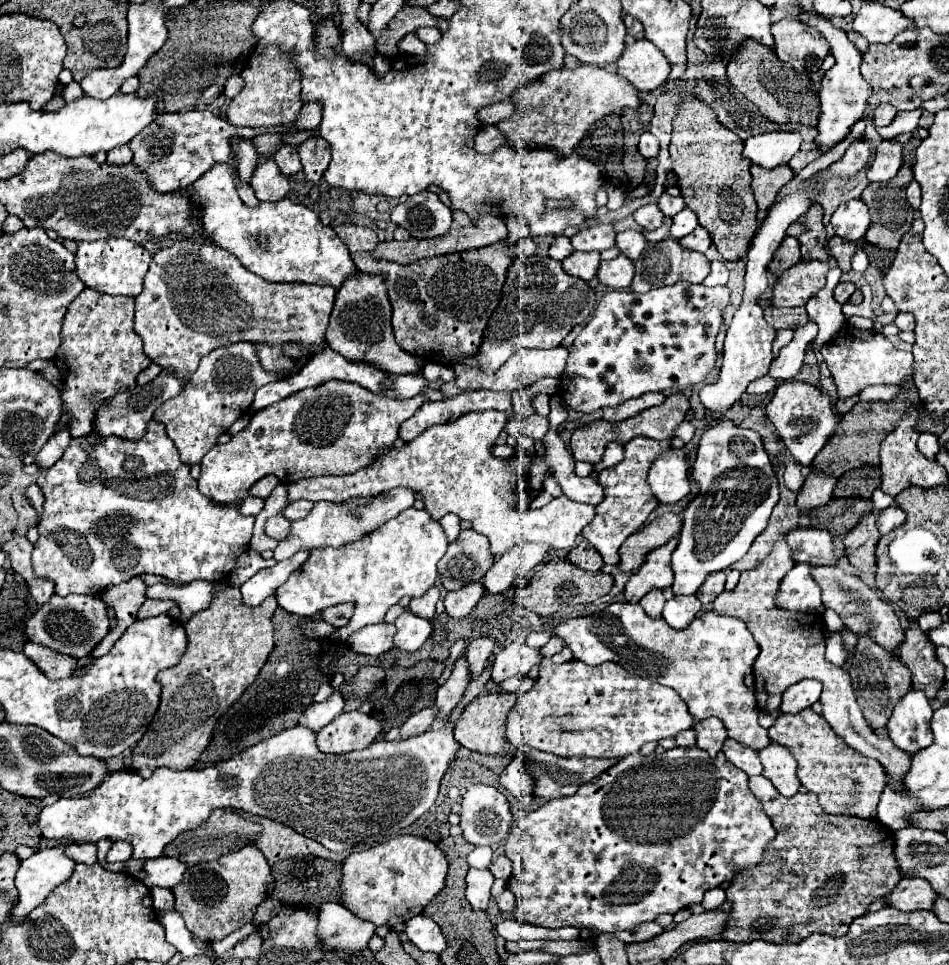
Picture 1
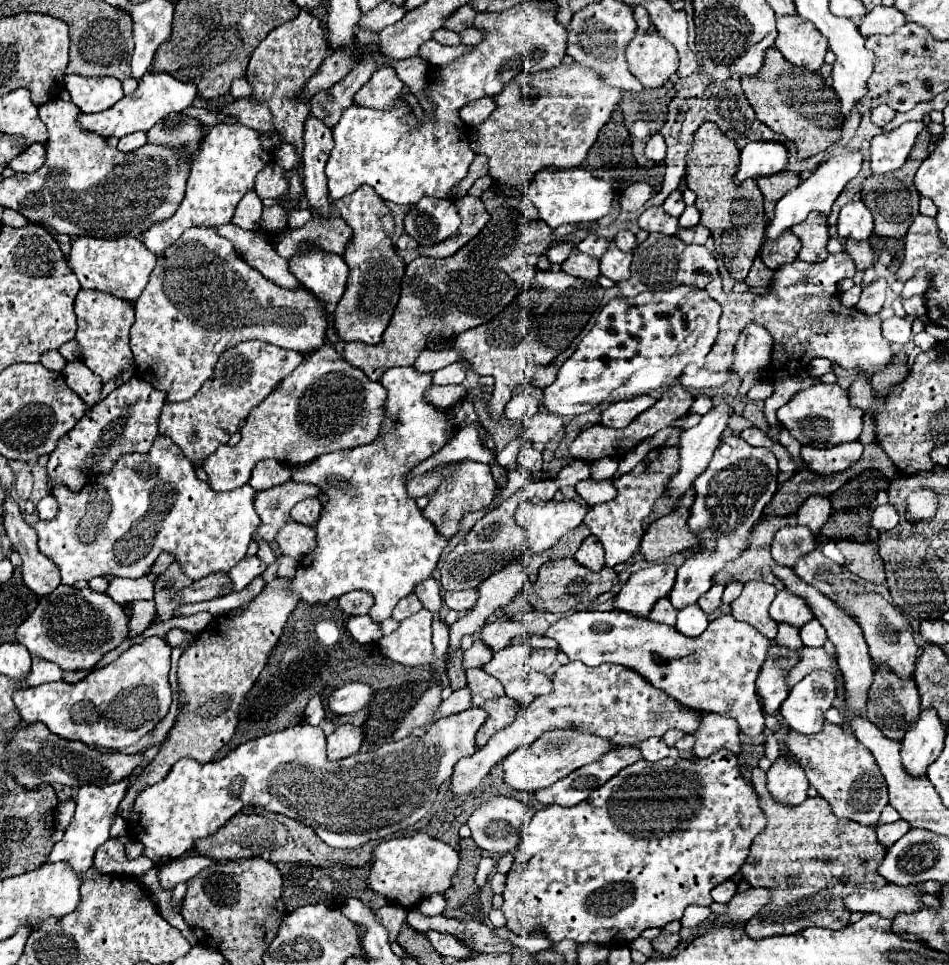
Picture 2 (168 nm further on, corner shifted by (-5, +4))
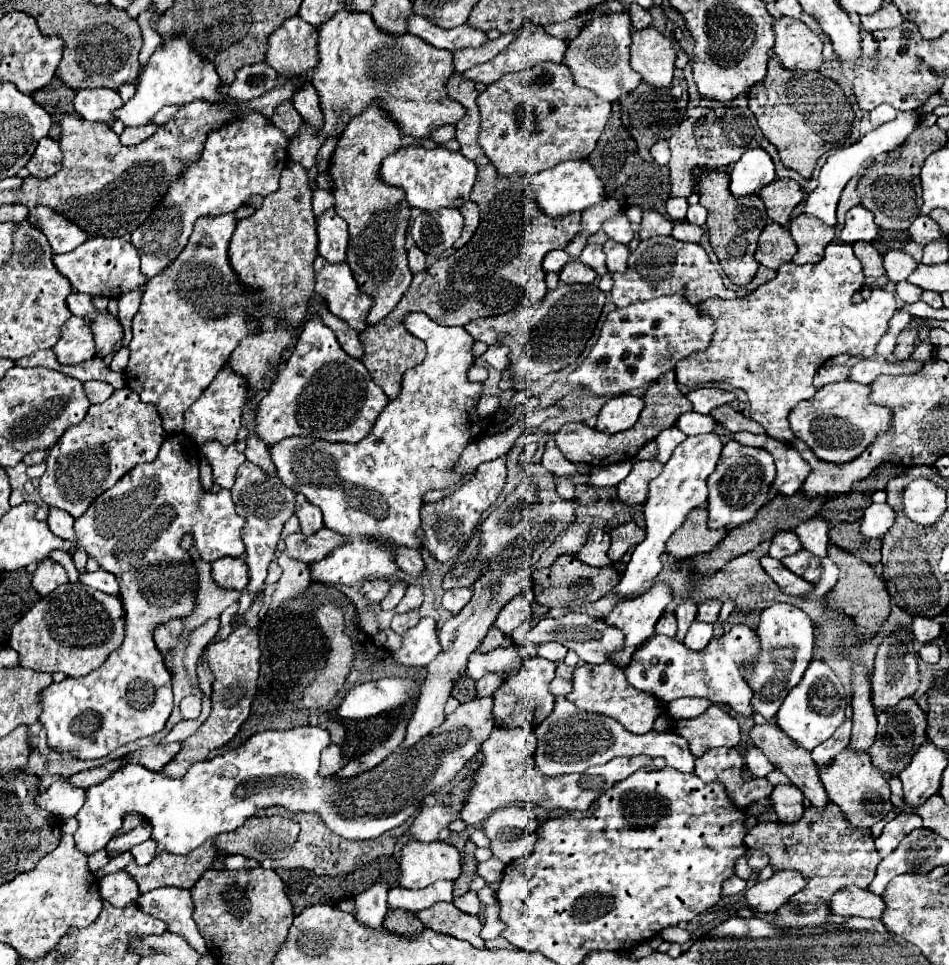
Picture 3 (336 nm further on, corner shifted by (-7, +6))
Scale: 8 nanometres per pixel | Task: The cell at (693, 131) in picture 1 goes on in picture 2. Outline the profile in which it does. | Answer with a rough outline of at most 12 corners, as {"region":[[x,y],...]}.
{"region":[[712,122],[696,132],[686,184],[730,278],[764,242],[756,180]]}

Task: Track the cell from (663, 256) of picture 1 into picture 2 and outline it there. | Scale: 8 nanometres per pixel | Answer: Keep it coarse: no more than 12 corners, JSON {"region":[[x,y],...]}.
{"region":[[650,234],[634,250],[620,296],[680,284],[706,288],[718,262],[706,246]]}

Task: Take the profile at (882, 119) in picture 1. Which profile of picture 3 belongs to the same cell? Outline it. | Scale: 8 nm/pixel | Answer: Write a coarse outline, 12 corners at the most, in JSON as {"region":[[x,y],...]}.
{"region":[[880,104],[870,112],[874,126],[894,120],[892,106]]}

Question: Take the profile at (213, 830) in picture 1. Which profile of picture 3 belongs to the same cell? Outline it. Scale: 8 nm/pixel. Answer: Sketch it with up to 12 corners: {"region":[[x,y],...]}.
{"region":[[254,816],[216,836],[220,856],[262,864],[294,846],[298,822]]}

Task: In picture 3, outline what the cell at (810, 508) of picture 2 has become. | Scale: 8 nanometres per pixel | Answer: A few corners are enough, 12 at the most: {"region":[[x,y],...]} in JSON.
{"region":[[822,516],[800,522],[802,548],[824,558],[830,524]]}

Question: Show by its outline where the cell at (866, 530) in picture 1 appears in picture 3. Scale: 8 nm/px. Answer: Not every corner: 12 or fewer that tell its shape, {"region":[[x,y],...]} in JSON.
{"region":[[830,544],[840,576],[828,606],[868,638],[890,614],[874,566]]}

